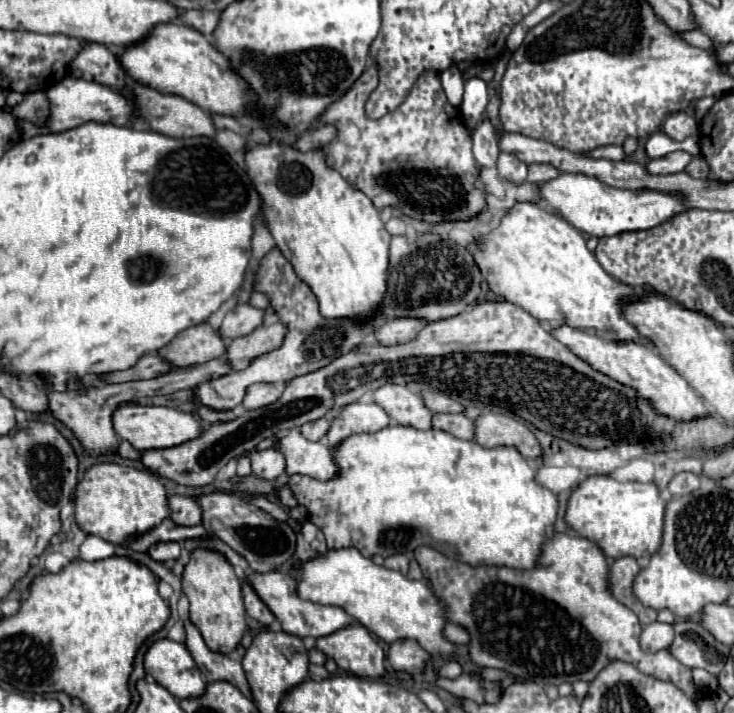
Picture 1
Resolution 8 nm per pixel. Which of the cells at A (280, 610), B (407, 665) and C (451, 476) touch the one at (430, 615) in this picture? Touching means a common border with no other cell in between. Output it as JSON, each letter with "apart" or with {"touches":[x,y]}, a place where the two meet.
{"A":{"touches":[320,603]},"B":{"touches":[416,642]},"C":{"touches":[356,550]}}

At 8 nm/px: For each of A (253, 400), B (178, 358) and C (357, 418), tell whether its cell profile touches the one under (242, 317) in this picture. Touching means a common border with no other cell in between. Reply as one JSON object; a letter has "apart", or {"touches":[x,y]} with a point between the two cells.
{"A":"apart","B":{"touches":[221,334]},"C":"apart"}

